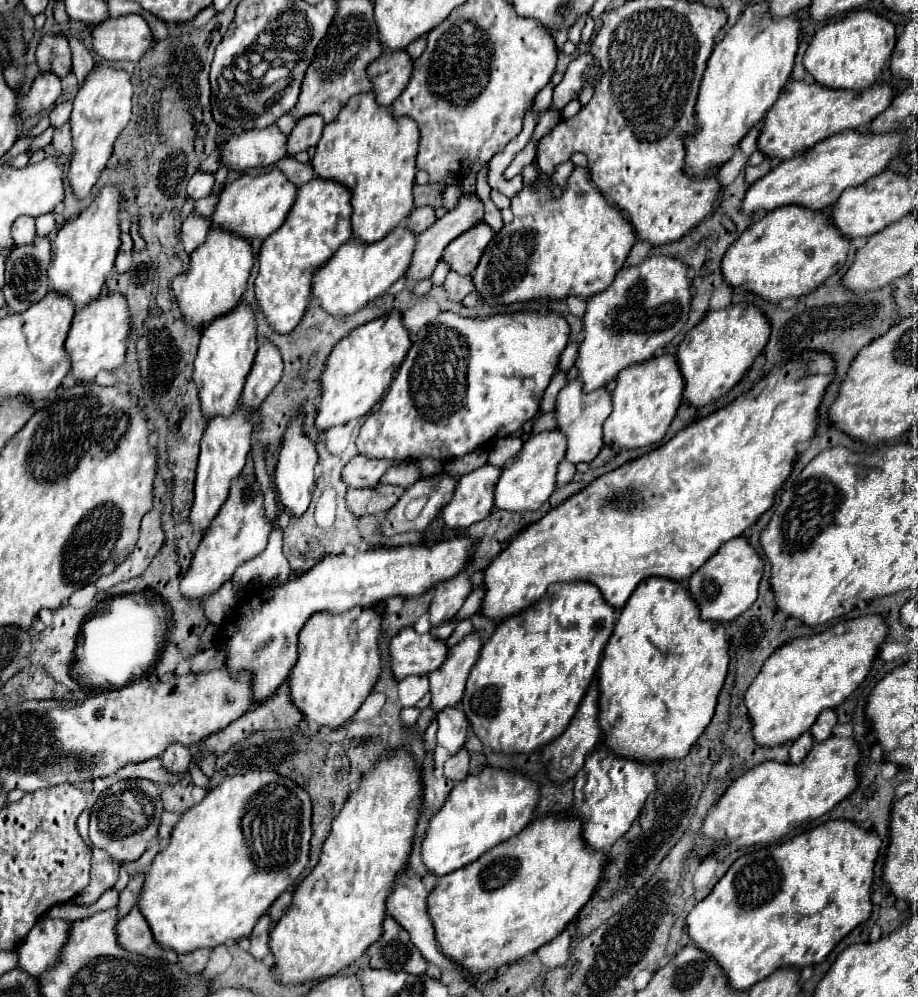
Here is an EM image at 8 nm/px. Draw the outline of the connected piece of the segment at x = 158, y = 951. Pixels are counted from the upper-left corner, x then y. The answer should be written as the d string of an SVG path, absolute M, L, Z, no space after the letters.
M133 907L127 917L123 917L117 923L117 933L119 933L119 945L127 951L145 955L145 957L161 957L163 949L159 943L153 939L151 929L141 915L139 907Z

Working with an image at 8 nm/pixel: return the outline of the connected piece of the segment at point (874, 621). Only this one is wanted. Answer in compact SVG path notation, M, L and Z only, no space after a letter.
M863 615L851 621L841 621L827 631L815 633L811 637L799 637L791 643L779 647L765 663L751 687L745 693L745 705L753 723L753 737L759 745L781 745L801 737L817 719L823 709L839 707L867 677L873 661L879 653L879 645L887 637L887 621L881 615Z

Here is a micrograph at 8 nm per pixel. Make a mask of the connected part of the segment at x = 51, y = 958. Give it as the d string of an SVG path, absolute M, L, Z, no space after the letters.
M39 919L17 949L19 967L23 967L33 977L53 969L59 963L63 945L67 945L69 929L71 921L67 919Z

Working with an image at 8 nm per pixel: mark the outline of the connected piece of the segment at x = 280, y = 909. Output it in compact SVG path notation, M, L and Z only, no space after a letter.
M287 889L287 891L269 907L269 915L271 915L271 921L273 921L273 923L277 923L277 921L287 913L287 909L291 907L291 901L293 901L293 891Z

